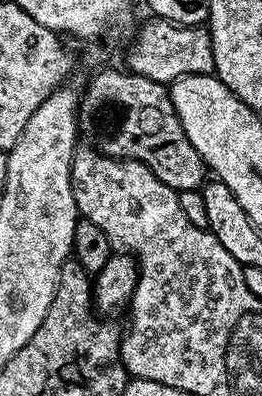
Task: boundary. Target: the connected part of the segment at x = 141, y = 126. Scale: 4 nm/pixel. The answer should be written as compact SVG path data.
M119 68L119 70L102 70L90 83L85 83L84 93L81 95L81 102L78 106L78 133L84 139L87 138L89 145L95 150L99 150L101 154L106 154L110 158L125 158L132 162L139 162L149 168L155 176L158 177L164 184L168 184L168 188L172 188L176 191L184 190L197 190L207 181L208 171L206 168L206 161L198 155L196 148L192 148L192 144L188 140L188 136L184 132L184 128L180 124L180 116L176 112L176 108L172 104L170 99L170 91L163 83L156 80L148 80L144 76L139 74L132 74L125 69Z

